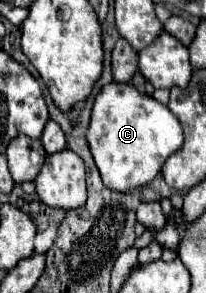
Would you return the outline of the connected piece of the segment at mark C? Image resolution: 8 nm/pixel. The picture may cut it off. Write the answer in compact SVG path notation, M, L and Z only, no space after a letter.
M109 83L95 99L87 141L105 187L129 191L149 185L163 163L183 147L183 129L167 105L137 91L131 83Z

